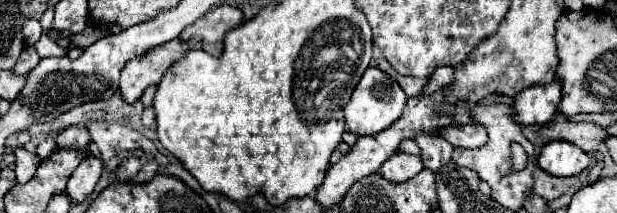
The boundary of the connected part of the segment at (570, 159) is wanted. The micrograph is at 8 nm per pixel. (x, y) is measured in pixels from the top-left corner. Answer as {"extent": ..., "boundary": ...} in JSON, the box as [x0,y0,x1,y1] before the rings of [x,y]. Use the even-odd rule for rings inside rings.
{"extent":[538,141,590,177],"boundary":[[[552,141],[542,147],[538,165],[556,177],[576,175],[590,165],[590,155],[570,141]]]}

